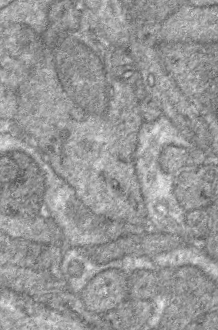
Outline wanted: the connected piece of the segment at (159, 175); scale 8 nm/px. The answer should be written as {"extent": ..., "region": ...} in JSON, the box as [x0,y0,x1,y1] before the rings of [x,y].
{"extent":[134,115,198,239],"region":[[[161,115],[153,122],[143,122],[138,132],[134,163],[147,210],[147,226],[158,233],[175,234],[190,239],[192,231],[186,223],[187,211],[179,204],[174,194],[175,175],[164,172],[159,162],[162,150],[168,145],[180,146],[188,151],[198,148],[180,133],[166,115]]]}

